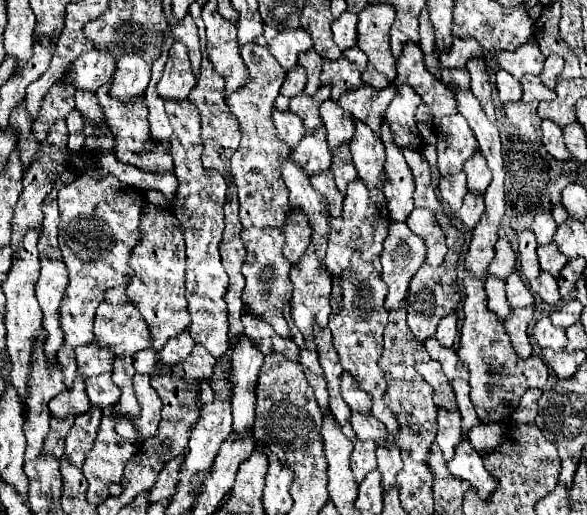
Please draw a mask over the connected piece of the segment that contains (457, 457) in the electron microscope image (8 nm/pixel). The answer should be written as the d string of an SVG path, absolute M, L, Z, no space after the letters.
M462 440L456 446L456 454L448 462L448 470L456 478L468 480L472 484L472 488L476 488L480 498L488 498L488 494L492 494L492 490L496 490L496 478L492 478L492 474L488 474L482 458L472 448L472 444L466 440Z

